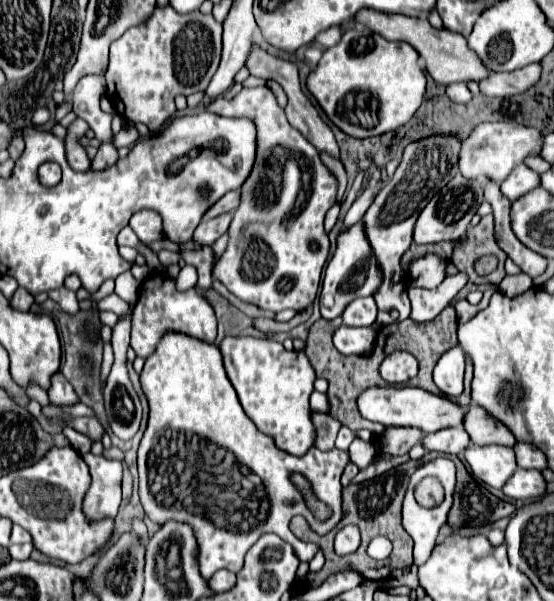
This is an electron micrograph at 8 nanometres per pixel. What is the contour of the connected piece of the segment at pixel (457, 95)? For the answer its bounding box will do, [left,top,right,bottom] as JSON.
[446,84,472,102]

